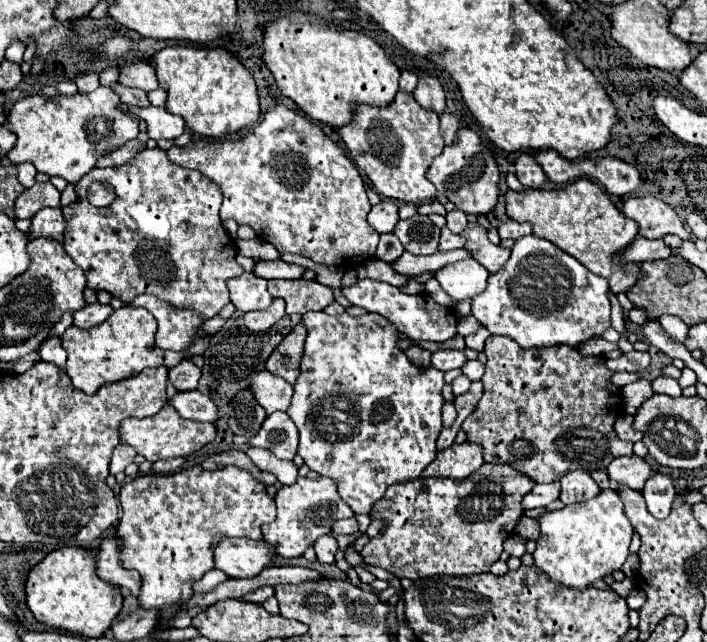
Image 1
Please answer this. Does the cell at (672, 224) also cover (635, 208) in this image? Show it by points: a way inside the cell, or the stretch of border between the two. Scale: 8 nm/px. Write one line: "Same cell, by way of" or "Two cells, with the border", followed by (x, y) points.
Same cell, by way of (652, 217)

